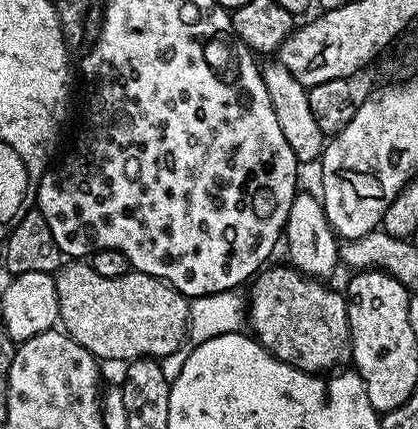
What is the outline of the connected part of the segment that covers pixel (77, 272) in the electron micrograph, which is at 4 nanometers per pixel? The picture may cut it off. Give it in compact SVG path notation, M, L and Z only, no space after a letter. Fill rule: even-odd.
M81 260L62 265L56 279L60 325L99 360L120 364L137 358L160 360L182 349L189 332L190 299L168 282L136 272L114 278L99 276L92 265Z

